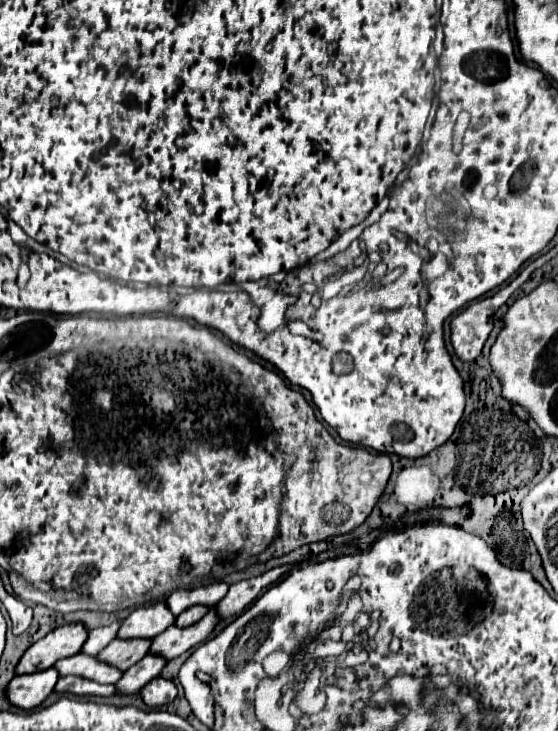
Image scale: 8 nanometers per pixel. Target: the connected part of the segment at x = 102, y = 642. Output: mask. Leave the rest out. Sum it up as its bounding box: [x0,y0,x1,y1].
[83,622,121,656]

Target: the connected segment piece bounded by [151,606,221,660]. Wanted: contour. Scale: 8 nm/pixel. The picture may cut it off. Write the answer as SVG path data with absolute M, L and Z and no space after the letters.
M211 606L209 612L193 626L177 628L173 624L173 626L169 626L169 630L165 630L165 634L157 634L157 638L153 638L151 652L153 654L165 654L167 660L173 660L179 654L187 652L189 648L205 642L207 636L215 630L215 626L219 622L221 622L221 618L219 618L215 606Z

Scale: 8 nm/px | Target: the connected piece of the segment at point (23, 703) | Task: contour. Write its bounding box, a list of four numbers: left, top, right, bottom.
[7,668,59,708]

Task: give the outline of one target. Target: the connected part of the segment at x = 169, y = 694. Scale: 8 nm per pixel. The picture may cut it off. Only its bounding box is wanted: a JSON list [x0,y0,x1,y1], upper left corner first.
[139,676,177,708]

